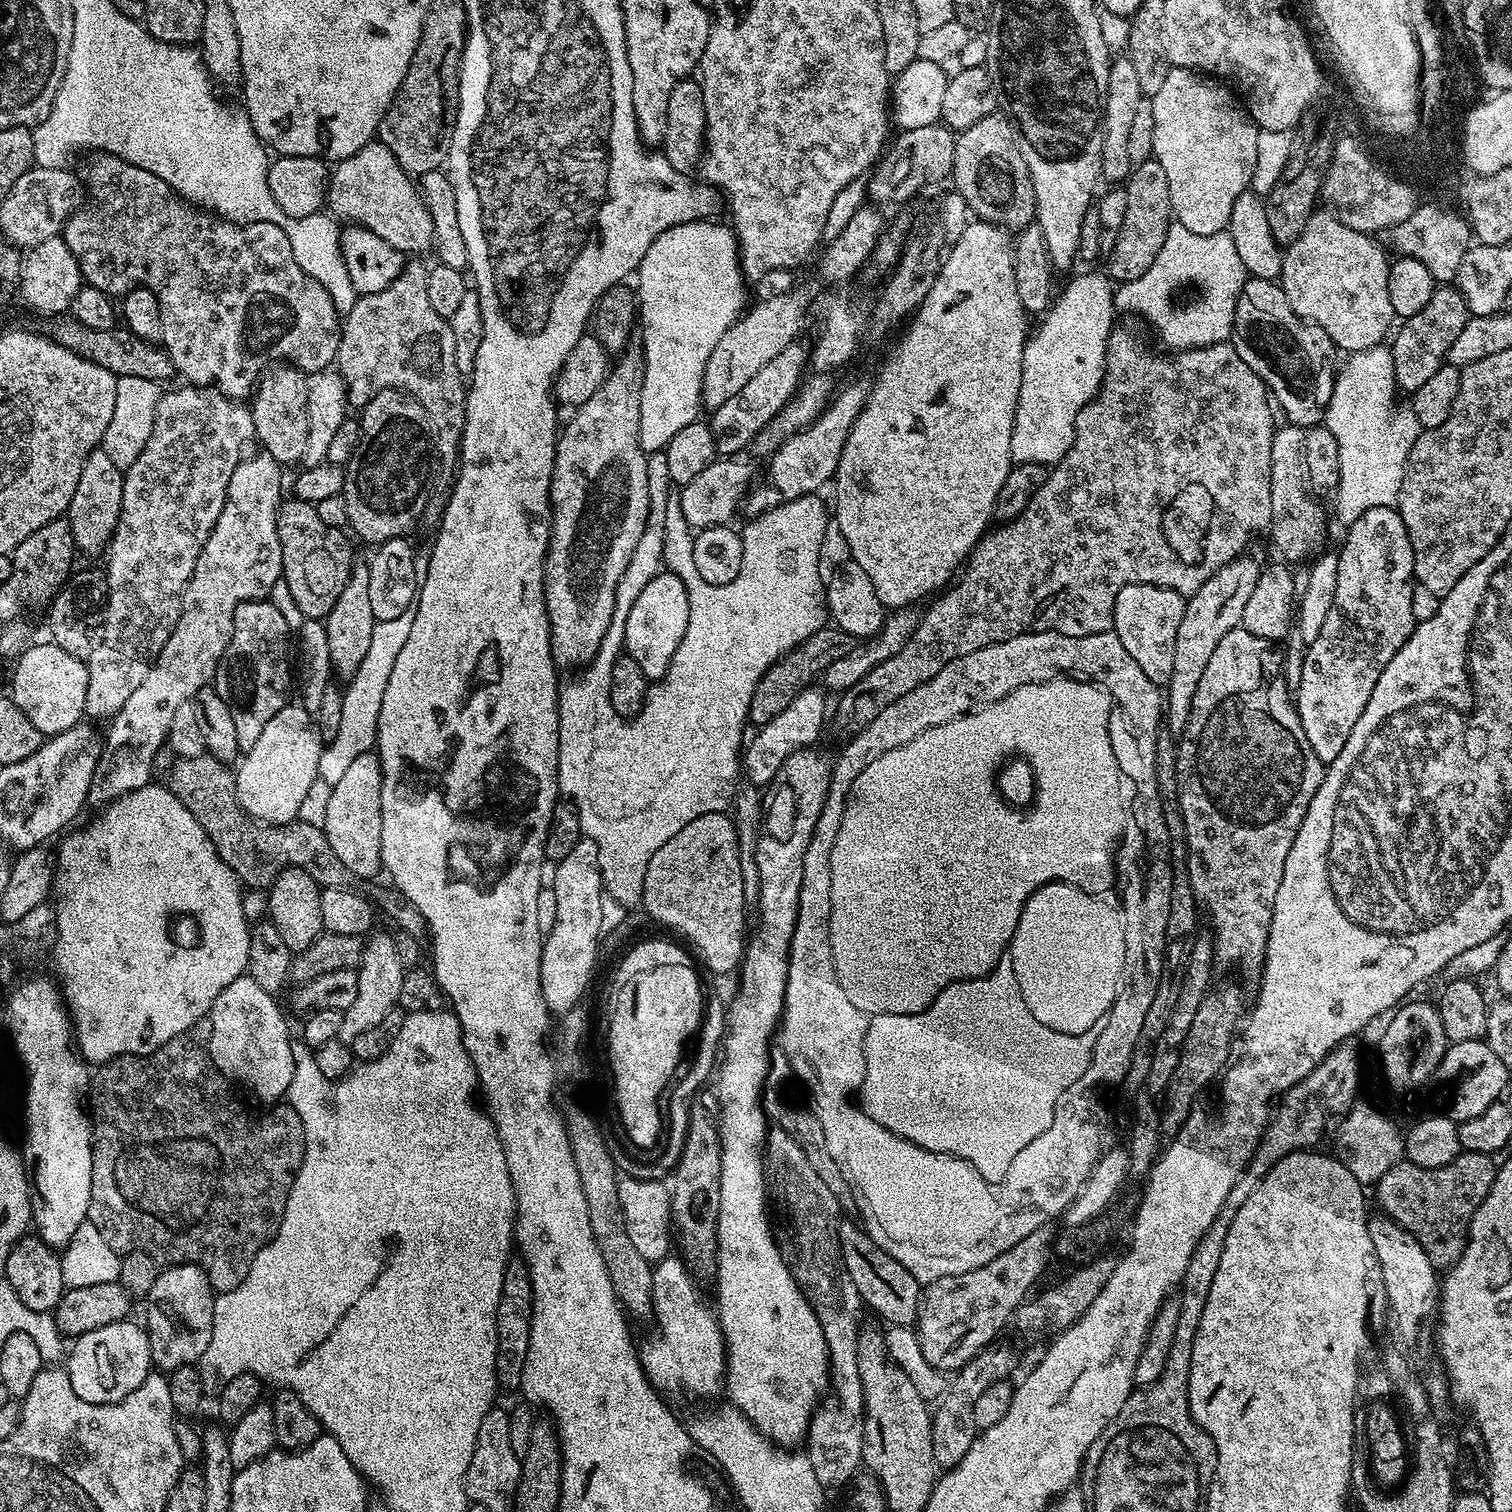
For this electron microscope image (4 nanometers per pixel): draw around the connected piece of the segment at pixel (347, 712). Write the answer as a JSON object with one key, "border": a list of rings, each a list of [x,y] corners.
{"border":[[[415,603],[405,604],[398,618],[376,622],[370,636],[369,649],[366,650],[358,670],[343,689],[339,733],[334,740],[323,747],[321,758],[319,758],[318,775],[322,782],[325,781],[325,785],[330,786],[338,782],[343,777],[343,772],[347,771],[359,755],[375,747],[378,715],[381,713],[383,695],[386,692],[391,671],[394,670],[394,661],[398,659],[398,653],[402,651],[402,645],[410,634],[410,626],[414,626],[415,613]]]}

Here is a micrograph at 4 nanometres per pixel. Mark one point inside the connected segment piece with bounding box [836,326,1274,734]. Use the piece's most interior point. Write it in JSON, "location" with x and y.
{"location":[1168,477]}

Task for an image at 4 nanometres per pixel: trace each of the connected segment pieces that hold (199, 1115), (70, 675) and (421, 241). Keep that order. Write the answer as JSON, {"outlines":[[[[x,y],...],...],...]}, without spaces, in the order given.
{"outlines":[[[[211,1019],[194,1022],[190,1030],[170,1038],[166,1046],[154,1050],[145,1056],[119,1056],[110,1062],[99,1065],[91,1073],[90,1091],[86,1104],[90,1109],[92,1121],[92,1181],[90,1182],[90,1206],[88,1219],[98,1226],[98,1234],[118,1253],[145,1252],[161,1266],[173,1264],[193,1264],[201,1268],[210,1278],[212,1291],[219,1294],[234,1290],[246,1278],[258,1250],[266,1246],[276,1236],[286,1210],[286,1198],[294,1186],[294,1178],[304,1161],[304,1131],[302,1118],[293,1108],[272,1106],[260,1117],[251,1116],[248,1108],[231,1092],[230,1081],[214,1066],[208,1057],[208,1039],[212,1029]]],[[[34,644],[25,647],[15,661],[17,664],[12,672],[10,699],[47,738],[70,730],[85,719],[88,665],[85,661],[66,654],[66,650],[62,650],[57,644]]],[[[382,143],[367,144],[362,146],[362,150],[358,150],[358,154],[350,154],[350,158],[335,161],[328,178],[326,208],[337,221],[351,222],[353,225],[370,230],[378,234],[382,242],[390,242],[390,246],[405,254],[424,254],[420,252],[426,251],[427,248],[429,251],[433,247],[434,222],[430,218],[430,210],[420,196],[417,181]]]]}

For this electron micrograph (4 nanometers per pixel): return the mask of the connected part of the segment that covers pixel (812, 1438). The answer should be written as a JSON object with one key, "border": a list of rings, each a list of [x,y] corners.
{"border":[[[782,1126],[767,1133],[764,1141],[764,1178],[766,1195],[770,1201],[770,1220],[774,1225],[776,1245],[784,1255],[784,1260],[792,1269],[792,1277],[796,1285],[804,1291],[804,1297],[810,1302],[814,1314],[824,1331],[828,1343],[828,1359],[830,1361],[830,1388],[832,1396],[825,1395],[822,1403],[812,1413],[812,1421],[808,1424],[806,1437],[806,1455],[825,1489],[836,1488],[839,1484],[847,1485],[857,1475],[864,1458],[864,1391],[862,1378],[858,1370],[858,1338],[862,1321],[860,1308],[862,1301],[858,1294],[858,1286],[850,1278],[850,1270],[846,1270],[846,1262],[842,1258],[842,1242],[838,1240],[842,1209],[838,1198],[830,1194],[830,1186],[818,1178],[814,1166],[810,1166],[806,1158],[806,1150]]]}

